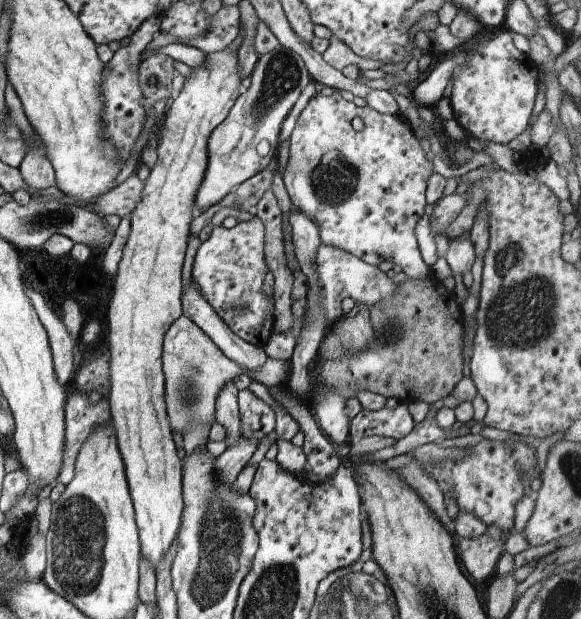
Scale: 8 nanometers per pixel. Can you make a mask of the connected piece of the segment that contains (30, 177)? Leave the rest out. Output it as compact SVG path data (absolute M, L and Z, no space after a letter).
M36 149L29 151L18 167L24 183L30 189L44 191L56 187L56 175L52 162Z

